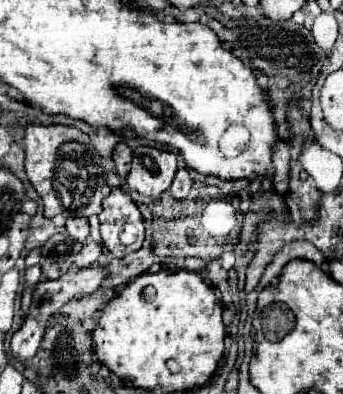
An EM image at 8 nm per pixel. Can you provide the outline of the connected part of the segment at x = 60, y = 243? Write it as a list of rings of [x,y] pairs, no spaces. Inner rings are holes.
[[[68,235],[50,237],[42,247],[40,257],[42,273],[48,279],[58,279],[60,275],[64,275],[72,267],[74,255],[80,251],[80,247],[82,245],[78,241],[72,241]]]

